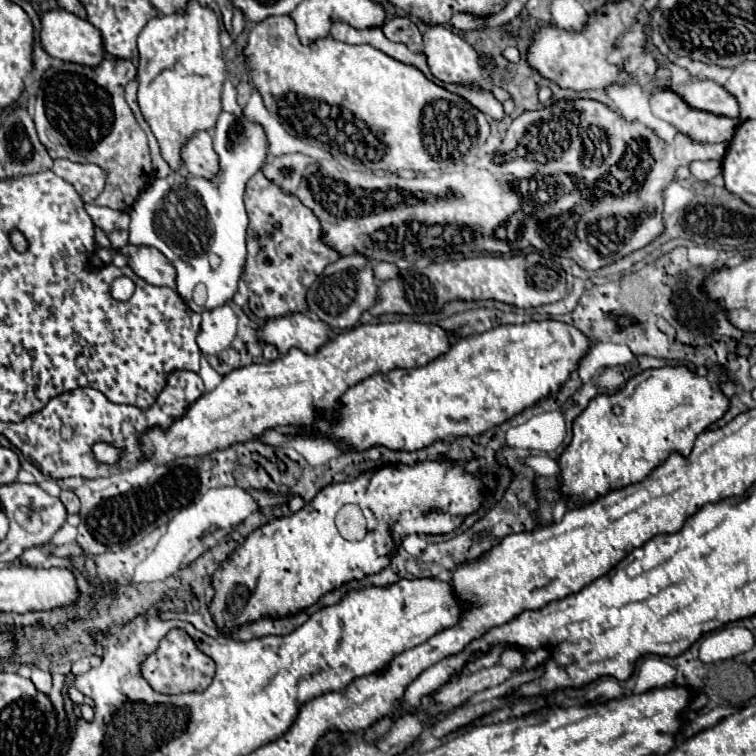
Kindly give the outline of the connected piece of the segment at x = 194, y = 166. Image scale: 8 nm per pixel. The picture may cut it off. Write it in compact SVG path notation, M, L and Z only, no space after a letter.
M196 131L180 151L182 167L196 177L214 177L218 169L218 157L212 149L212 137L208 131Z

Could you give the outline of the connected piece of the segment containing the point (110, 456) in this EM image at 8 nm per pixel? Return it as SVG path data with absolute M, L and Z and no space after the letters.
M98 443L98 445L94 445L94 455L102 463L114 463L120 457L120 449L116 449L112 445L106 445L106 443Z

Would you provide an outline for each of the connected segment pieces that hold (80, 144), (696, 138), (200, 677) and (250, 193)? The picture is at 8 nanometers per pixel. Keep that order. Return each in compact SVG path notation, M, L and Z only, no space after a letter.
M106 57L96 67L86 67L86 65L54 59L50 69L42 77L42 85L36 95L36 111L34 111L34 123L36 123L38 137L42 145L48 149L52 159L66 157L78 163L96 163L108 171L106 189L96 199L96 205L104 205L104 207L118 209L118 211L130 211L140 191L148 185L148 181L154 179L154 167L150 161L146 135L140 129L134 113L130 111L124 99L124 87L134 77L136 77L136 67L128 59Z
M662 89L650 95L652 113L664 121L668 121L678 133L688 135L694 143L724 143L732 139L736 131L738 119L728 117L712 117L712 113L700 113L696 109L688 109L676 93Z
M172 629L168 637L160 641L158 651L152 653L148 661L144 661L142 673L146 681L152 685L152 689L160 693L176 695L176 693L186 693L186 691L204 691L214 677L214 661L196 647L196 643L192 641L188 633L184 633L182 629Z
M260 171L248 181L245 207L250 217L250 251L242 279L250 293L250 309L260 319L282 317L288 313L308 313L304 293L326 265L338 261L338 253L320 241L316 215L296 197L280 193Z

